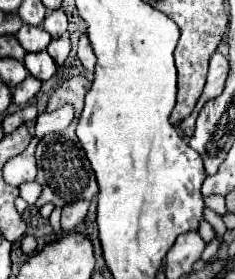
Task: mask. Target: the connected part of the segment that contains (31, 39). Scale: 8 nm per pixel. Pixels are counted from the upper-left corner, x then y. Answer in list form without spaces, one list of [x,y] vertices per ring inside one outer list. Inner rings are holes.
[[[23,25],[19,29],[17,39],[19,39],[19,43],[25,51],[43,51],[43,49],[47,49],[47,45],[51,41],[51,35],[41,25],[39,27]]]

